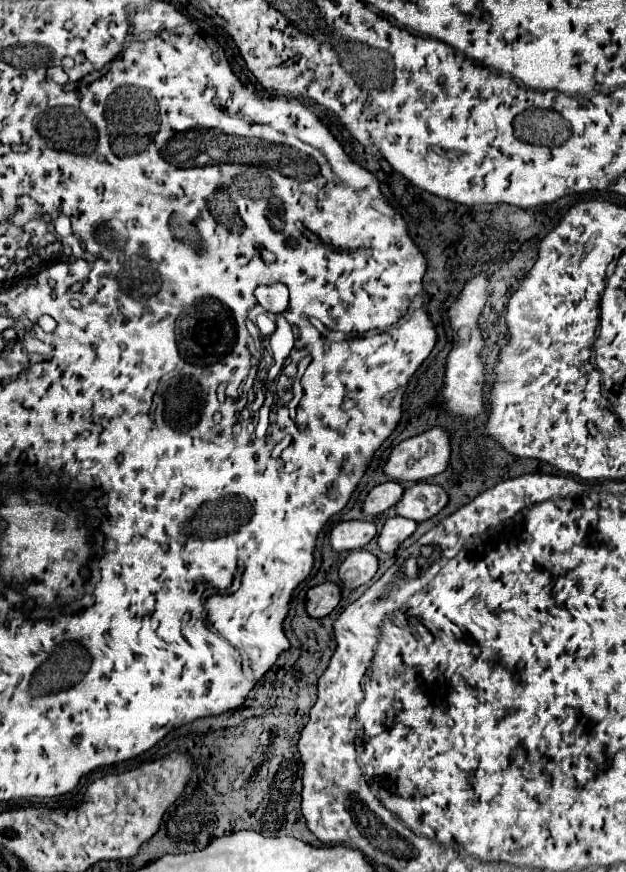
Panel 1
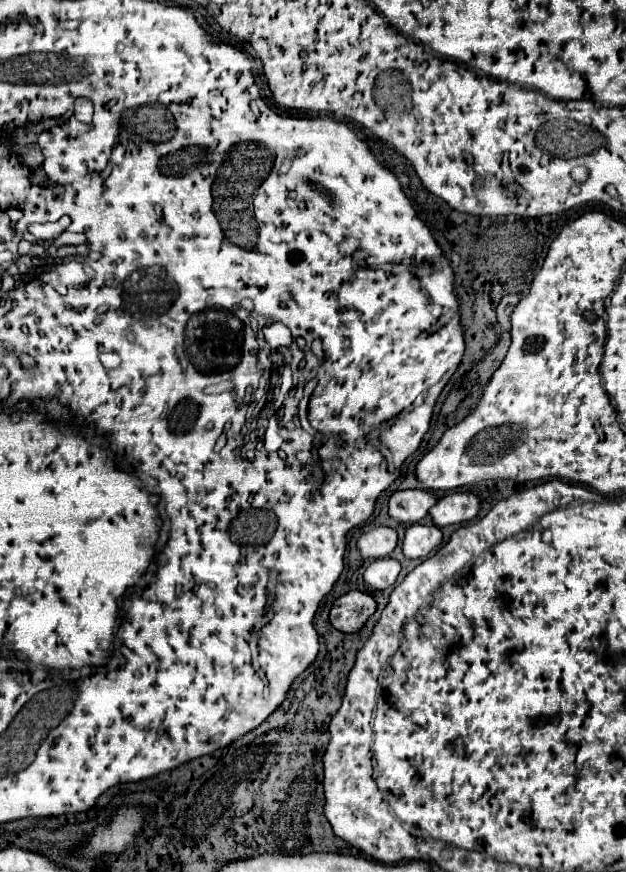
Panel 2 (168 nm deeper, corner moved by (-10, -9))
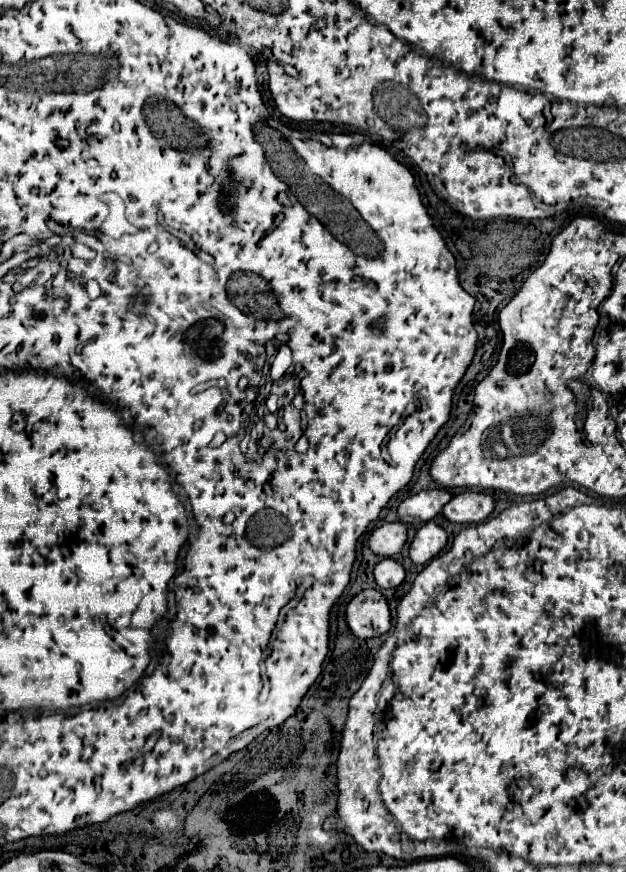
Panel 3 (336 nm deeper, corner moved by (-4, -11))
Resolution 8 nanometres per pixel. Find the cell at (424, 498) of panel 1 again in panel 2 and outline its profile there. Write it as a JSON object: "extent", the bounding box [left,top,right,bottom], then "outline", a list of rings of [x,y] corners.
{"extent":[430,492,480,528],"outline":[[[452,492],[442,496],[432,508],[430,518],[432,522],[442,528],[450,524],[460,524],[472,520],[480,510],[480,500],[470,492]]]}

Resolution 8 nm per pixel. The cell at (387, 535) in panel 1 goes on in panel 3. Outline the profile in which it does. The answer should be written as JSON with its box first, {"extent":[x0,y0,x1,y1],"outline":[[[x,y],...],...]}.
{"extent":[410,522,448,564],"outline":[[[428,522],[416,532],[410,544],[410,560],[414,564],[426,564],[432,558],[436,558],[446,548],[446,544],[448,544],[446,530],[434,522]]]}

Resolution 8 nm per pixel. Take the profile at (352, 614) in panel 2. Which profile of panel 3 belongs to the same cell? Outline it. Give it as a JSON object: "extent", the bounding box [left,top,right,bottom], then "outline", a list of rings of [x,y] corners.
{"extent":[346,590,392,638],"outline":[[[362,590],[350,600],[346,622],[358,638],[384,636],[392,628],[388,600],[378,590]]]}

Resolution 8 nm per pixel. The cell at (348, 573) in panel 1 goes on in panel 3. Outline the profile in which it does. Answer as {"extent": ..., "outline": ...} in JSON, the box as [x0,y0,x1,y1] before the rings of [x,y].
{"extent":[374,558,406,588],"outline":[[[384,558],[380,564],[376,564],[374,578],[380,588],[396,588],[404,582],[406,570],[400,562],[396,562],[392,558]]]}

